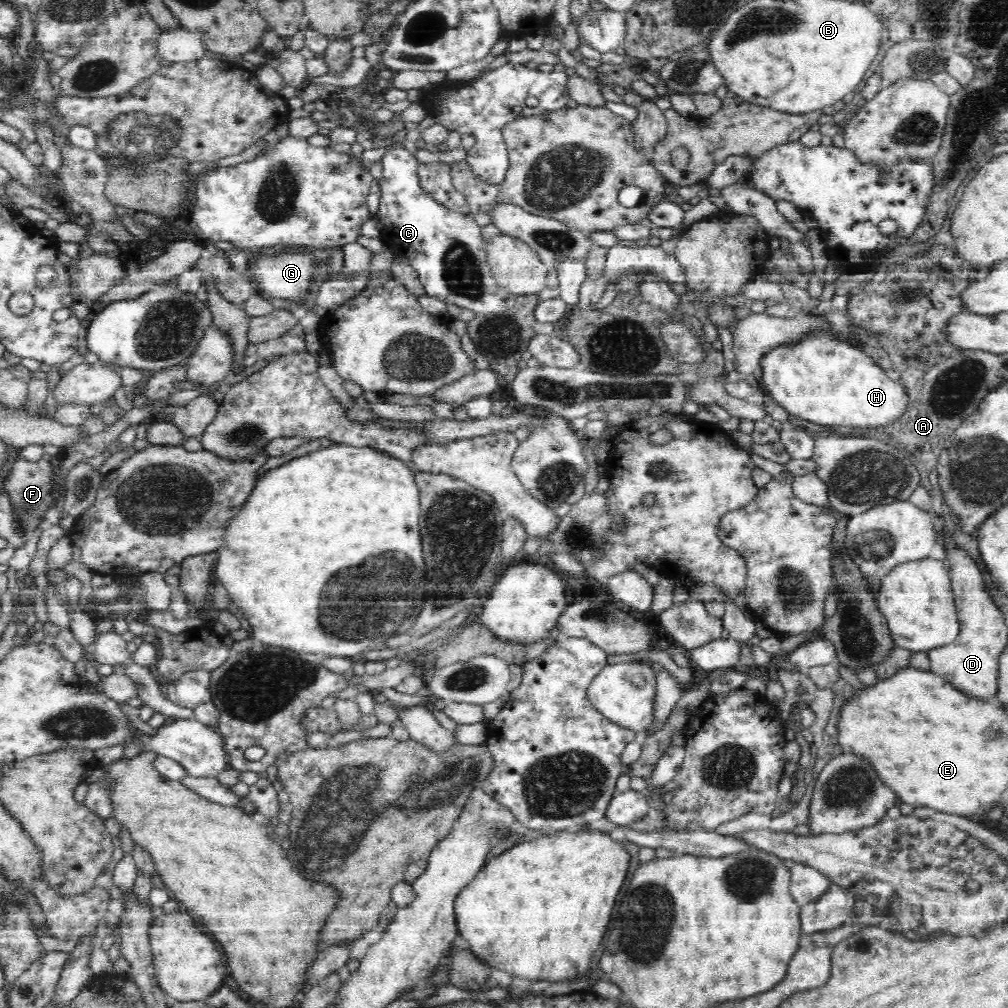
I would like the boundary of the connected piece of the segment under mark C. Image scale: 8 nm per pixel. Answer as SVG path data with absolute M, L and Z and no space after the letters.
M403 145L388 147L381 159L383 177L379 182L381 201L376 219L380 223L380 238L382 243L396 257L404 257L418 274L420 284L424 287L428 297L444 300L446 304L454 305L466 310L472 310L478 315L489 317L497 313L505 313L508 308L516 304L517 295L502 289L494 281L490 266L487 262L485 240L481 236L481 227L470 215L462 215L449 211L432 198L424 195L416 166L418 161Z

